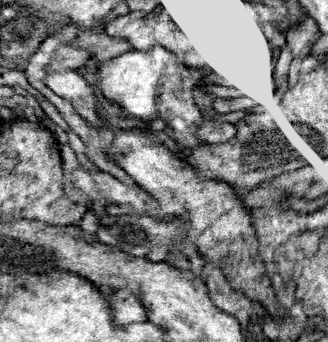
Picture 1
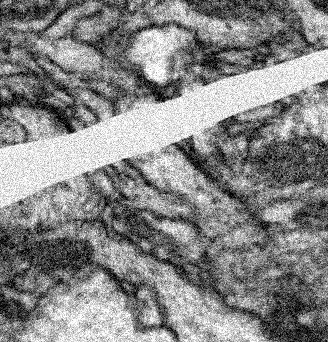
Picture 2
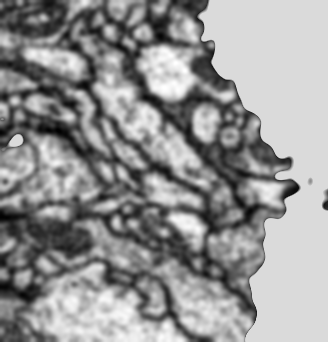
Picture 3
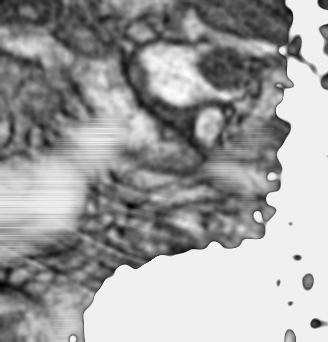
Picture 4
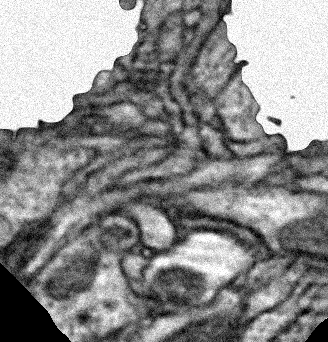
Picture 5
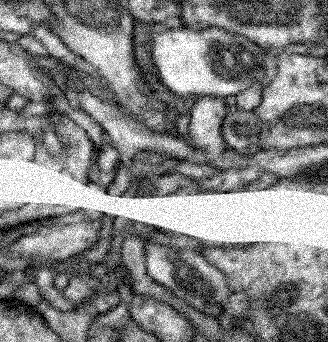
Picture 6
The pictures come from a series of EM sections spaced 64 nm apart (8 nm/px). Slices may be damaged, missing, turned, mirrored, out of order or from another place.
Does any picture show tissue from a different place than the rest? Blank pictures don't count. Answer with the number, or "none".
none

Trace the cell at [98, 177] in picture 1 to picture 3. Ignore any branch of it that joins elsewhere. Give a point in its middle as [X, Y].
[161, 191]

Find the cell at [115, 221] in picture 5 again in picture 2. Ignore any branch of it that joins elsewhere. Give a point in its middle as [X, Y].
[231, 144]

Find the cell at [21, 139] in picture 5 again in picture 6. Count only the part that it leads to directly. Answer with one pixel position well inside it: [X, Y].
[298, 283]

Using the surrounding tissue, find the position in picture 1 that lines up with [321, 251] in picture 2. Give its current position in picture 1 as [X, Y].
[294, 245]

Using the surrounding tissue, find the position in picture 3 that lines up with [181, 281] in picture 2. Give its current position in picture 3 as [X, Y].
[184, 269]

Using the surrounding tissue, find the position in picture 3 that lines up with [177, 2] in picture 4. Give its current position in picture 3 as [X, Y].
[178, 5]

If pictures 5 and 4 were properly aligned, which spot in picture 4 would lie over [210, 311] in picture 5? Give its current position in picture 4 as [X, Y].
[218, 32]

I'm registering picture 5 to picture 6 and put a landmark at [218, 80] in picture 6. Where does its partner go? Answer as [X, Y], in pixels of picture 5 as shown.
[171, 263]

